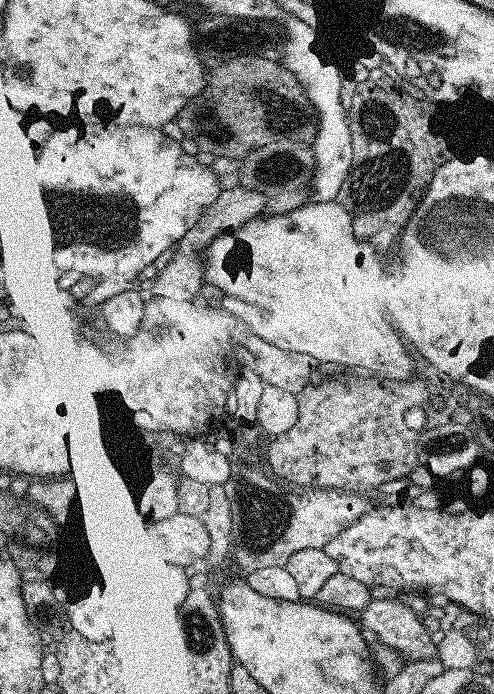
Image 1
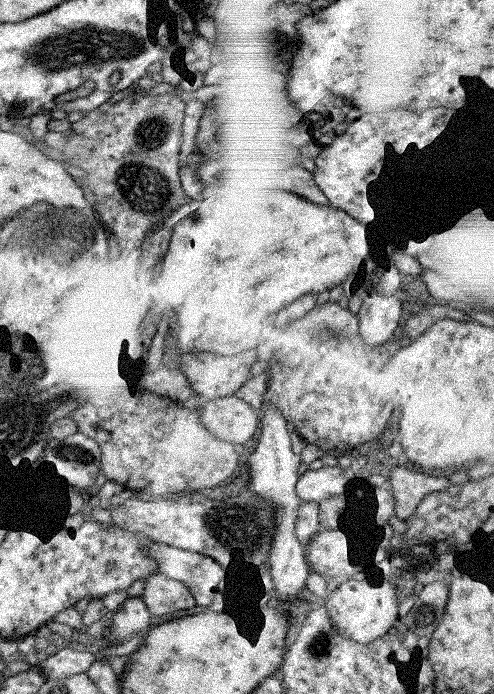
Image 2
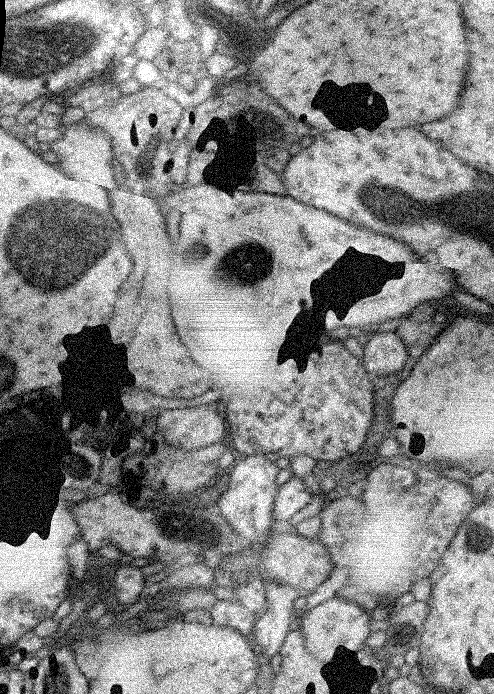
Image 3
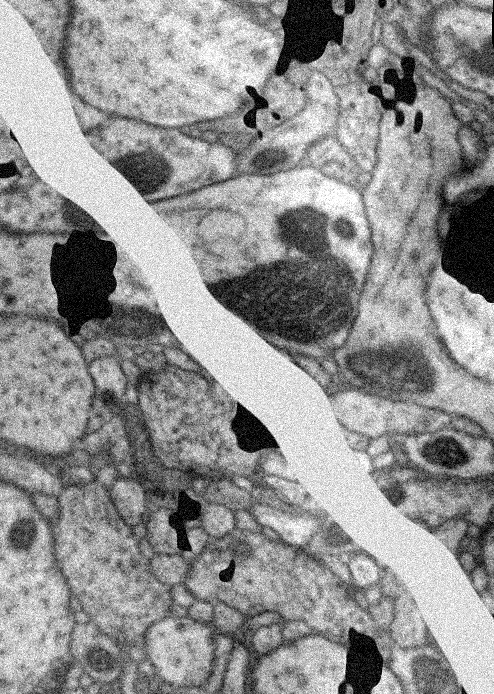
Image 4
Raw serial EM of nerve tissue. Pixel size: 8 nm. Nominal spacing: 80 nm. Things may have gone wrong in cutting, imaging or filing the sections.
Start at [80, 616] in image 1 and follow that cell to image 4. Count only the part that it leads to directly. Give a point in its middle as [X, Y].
[182, 647]

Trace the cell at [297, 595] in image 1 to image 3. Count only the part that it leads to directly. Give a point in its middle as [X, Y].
[224, 614]

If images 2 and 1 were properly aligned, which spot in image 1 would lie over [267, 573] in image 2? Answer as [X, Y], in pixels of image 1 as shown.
[252, 564]

